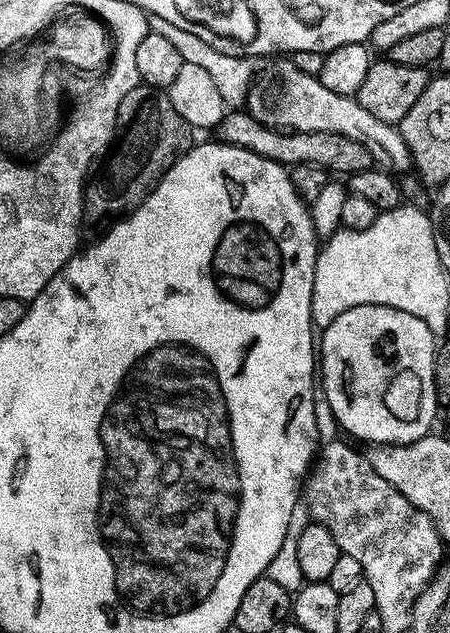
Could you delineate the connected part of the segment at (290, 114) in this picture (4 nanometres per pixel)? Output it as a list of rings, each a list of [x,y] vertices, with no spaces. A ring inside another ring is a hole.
[[[289,59],[270,61],[266,62],[268,65],[264,69],[262,66],[256,72],[245,102],[246,112],[257,118],[262,125],[292,133],[325,131],[349,135],[349,139],[357,139],[357,143],[365,146],[380,166],[396,174],[412,168],[411,151],[394,124],[377,119],[377,115],[369,115],[369,111],[365,111],[365,107],[361,107],[361,103],[354,96],[346,97],[337,91],[329,91],[329,87],[321,84],[316,74],[298,69],[295,75],[291,71],[291,77],[287,77]]]

